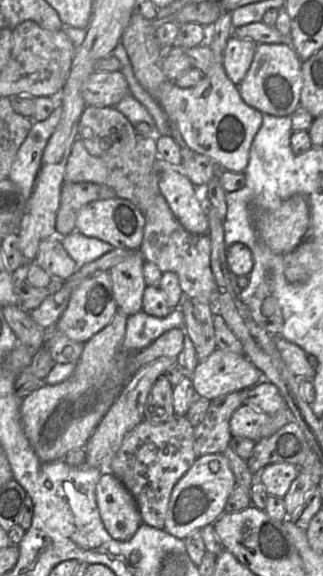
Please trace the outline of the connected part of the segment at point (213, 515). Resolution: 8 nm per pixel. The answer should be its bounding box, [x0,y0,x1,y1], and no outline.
[164,453,236,540]

